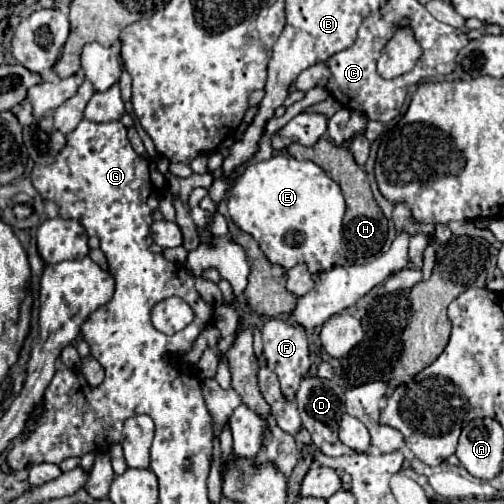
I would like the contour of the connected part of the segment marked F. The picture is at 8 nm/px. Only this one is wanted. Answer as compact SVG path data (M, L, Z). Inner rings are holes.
M270 318L262 326L262 342L264 342L266 364L272 372L276 372L284 398L294 400L300 382L310 376L310 366L312 366L312 352L310 352L306 330L300 324L288 324L280 318Z

